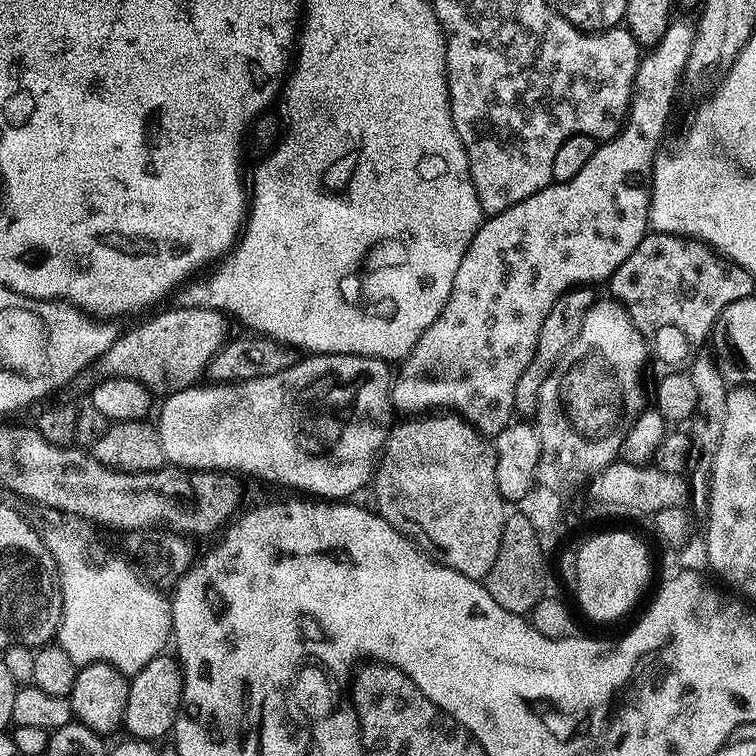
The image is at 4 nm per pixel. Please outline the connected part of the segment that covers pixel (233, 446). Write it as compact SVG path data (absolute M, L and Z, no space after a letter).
M312 354L307 357L309 360L304 360L304 358L297 359L294 366L290 366L286 370L282 370L278 374L270 374L269 376L259 376L258 378L250 378L249 380L237 380L231 383L221 383L221 382L208 382L205 383L205 388L200 388L201 386L193 386L182 390L181 392L174 392L171 396L163 397L161 406L158 408L158 416L160 412L160 420L155 421L156 433L160 436L160 441L162 442L162 454L164 455L165 461L169 465L175 466L177 468L187 468L189 470L195 470L198 472L227 472L229 474L241 474L240 472L245 472L248 476L257 476L260 480L269 480L272 484L285 484L288 488L297 488L297 493L307 494L312 498L323 498L328 502L340 502L345 498L352 498L355 492L360 492L364 487L371 485L374 480L374 473L376 471L377 463L384 451L384 445L388 442L388 434L392 431L394 427L394 409L392 407L392 381L394 379L394 372L391 368L389 361L379 360L376 356L338 356L335 354Z

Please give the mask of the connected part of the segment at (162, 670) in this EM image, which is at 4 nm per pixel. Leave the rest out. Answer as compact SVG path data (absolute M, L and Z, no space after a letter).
M161 654L155 656L142 670L138 670L136 675L131 677L128 685L128 697L126 698L126 710L124 711L123 731L129 737L137 740L159 741L159 736L164 736L173 731L176 727L176 715L180 713L180 705L184 698L184 671L180 668L179 659L172 654Z

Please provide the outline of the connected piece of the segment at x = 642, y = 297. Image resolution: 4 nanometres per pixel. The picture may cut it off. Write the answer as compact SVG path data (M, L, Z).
M652 230L609 280L611 295L628 309L644 335L657 373L685 371L692 357L709 343L720 311L730 302L753 295L753 277L743 270L727 272L719 259L702 240Z

